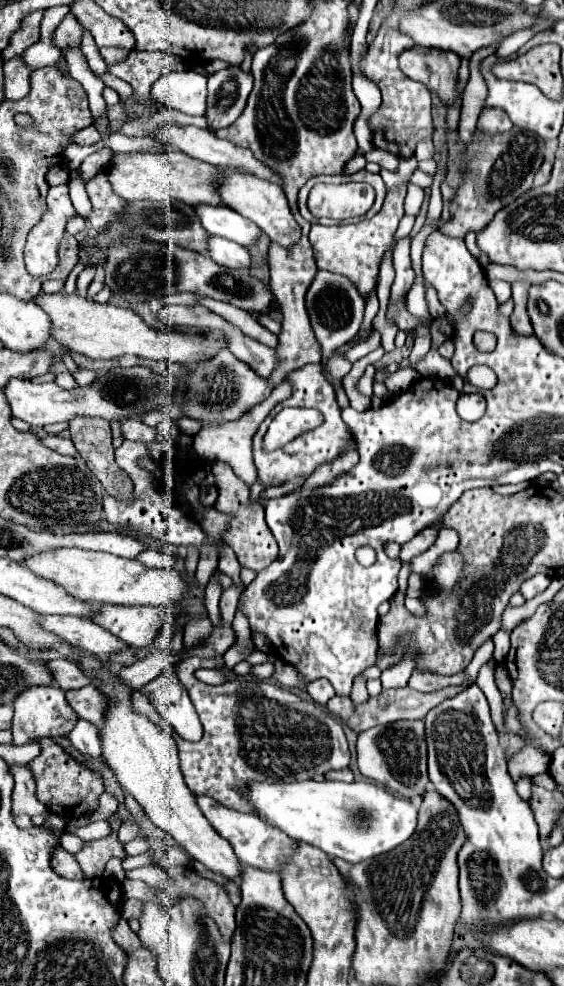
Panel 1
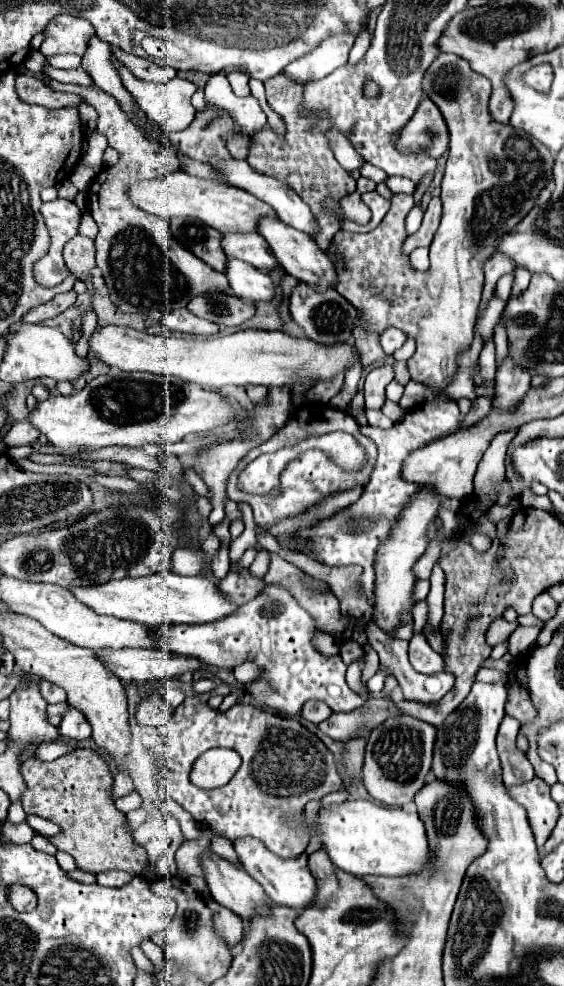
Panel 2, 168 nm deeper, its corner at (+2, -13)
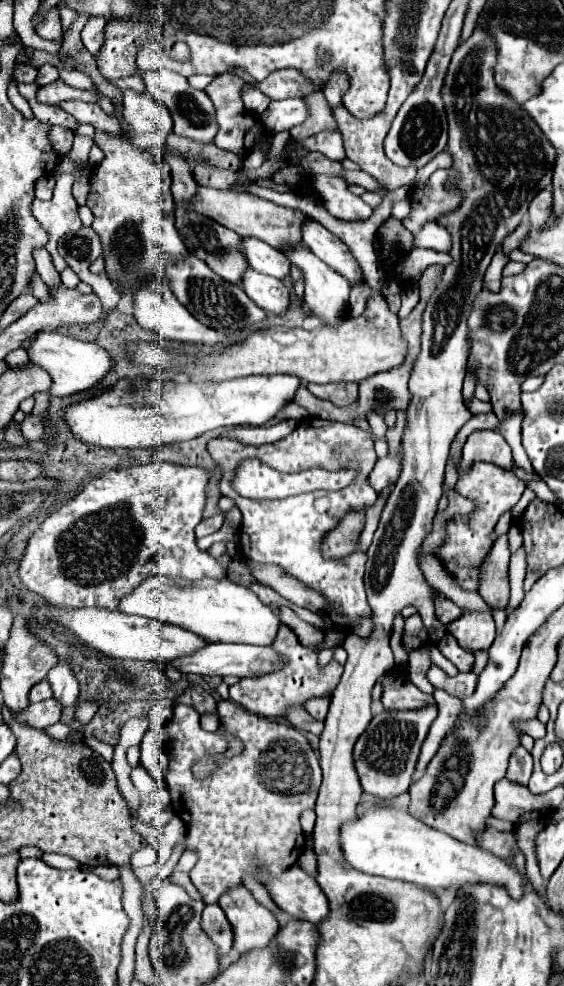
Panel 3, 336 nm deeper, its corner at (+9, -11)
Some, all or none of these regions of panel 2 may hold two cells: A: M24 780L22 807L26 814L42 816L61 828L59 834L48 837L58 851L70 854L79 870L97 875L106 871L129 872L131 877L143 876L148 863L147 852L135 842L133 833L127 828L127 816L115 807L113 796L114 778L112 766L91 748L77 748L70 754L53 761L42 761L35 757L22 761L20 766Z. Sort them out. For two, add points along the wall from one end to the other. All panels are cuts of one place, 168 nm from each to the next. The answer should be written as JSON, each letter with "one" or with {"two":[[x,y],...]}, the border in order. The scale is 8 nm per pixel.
{"A":"one"}

